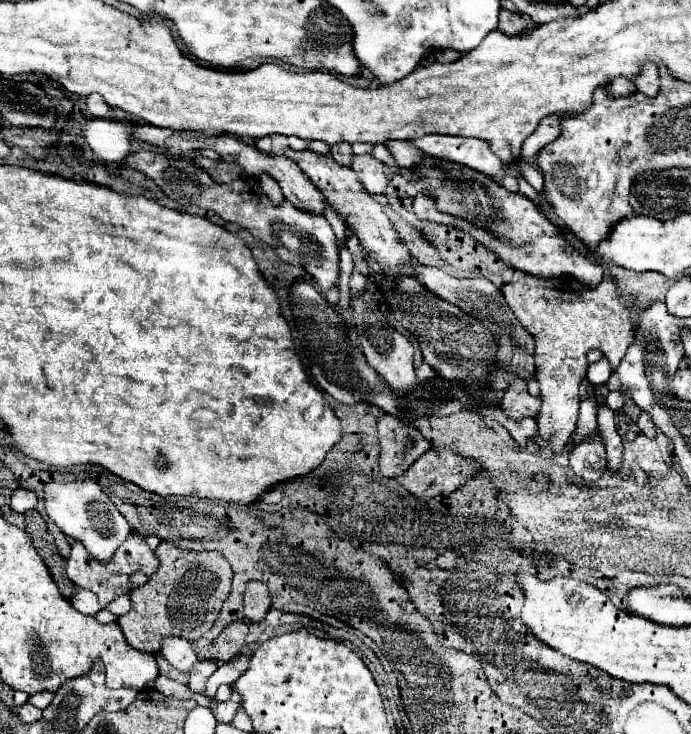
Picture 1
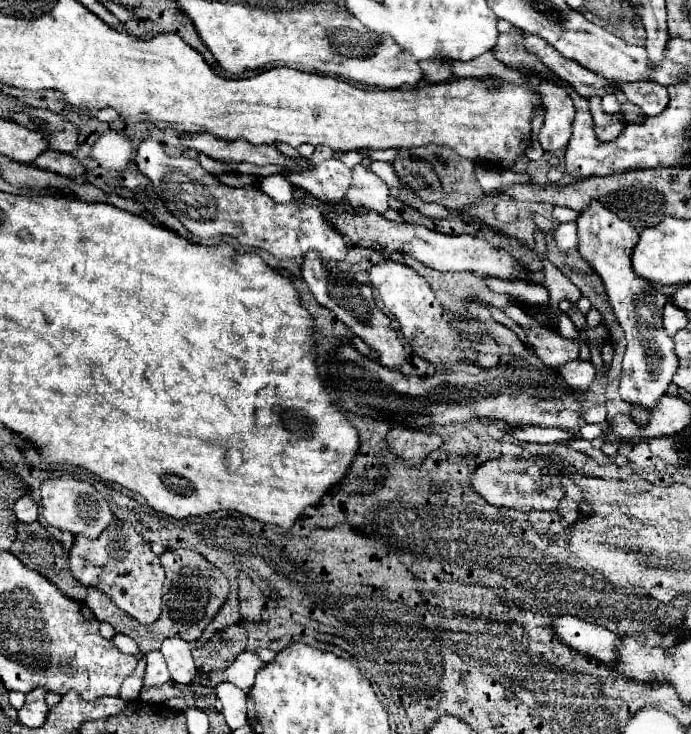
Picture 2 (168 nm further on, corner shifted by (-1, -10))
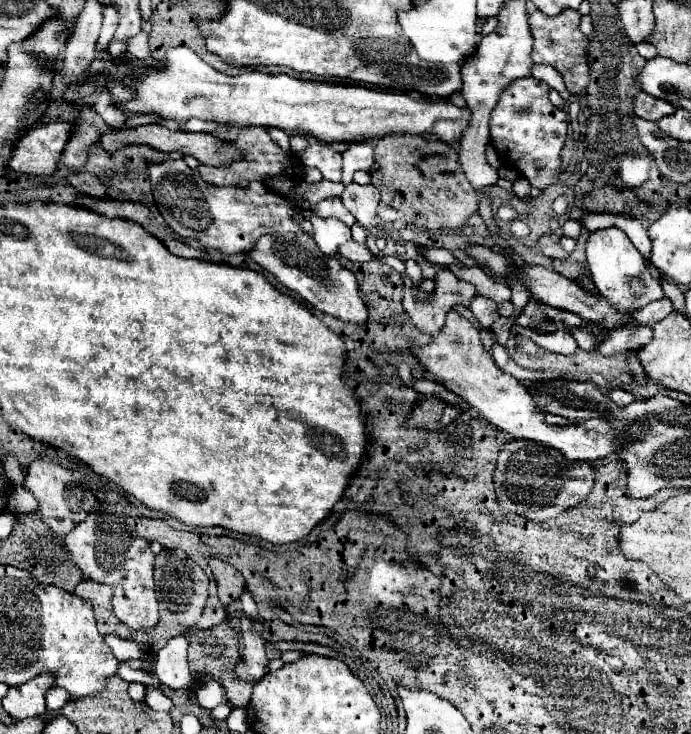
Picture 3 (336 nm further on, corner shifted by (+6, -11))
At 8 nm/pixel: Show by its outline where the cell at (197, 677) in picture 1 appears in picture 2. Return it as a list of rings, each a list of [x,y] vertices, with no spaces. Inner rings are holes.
[[[241,652],[227,670],[197,674],[197,678],[193,682],[195,684],[211,684],[211,686],[221,684],[221,682],[231,682],[237,688],[241,688],[243,692],[249,692],[253,686],[253,678],[261,666],[263,666],[263,662],[259,660],[259,656],[255,652]]]

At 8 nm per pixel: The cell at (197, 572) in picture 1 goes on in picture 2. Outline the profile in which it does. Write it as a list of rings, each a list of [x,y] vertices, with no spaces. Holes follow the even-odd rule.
[[[165,550],[161,556],[161,564],[167,574],[163,584],[163,610],[159,620],[151,626],[143,626],[135,622],[135,618],[119,610],[99,590],[89,590],[87,596],[87,606],[93,610],[97,620],[105,620],[117,632],[133,638],[143,656],[153,650],[159,650],[161,642],[169,636],[179,636],[185,642],[199,640],[203,630],[211,624],[211,620],[215,618],[215,614],[219,612],[219,608],[223,606],[229,594],[229,580],[225,578],[225,574],[215,564],[211,564],[209,560],[205,560],[201,554],[193,550]]]

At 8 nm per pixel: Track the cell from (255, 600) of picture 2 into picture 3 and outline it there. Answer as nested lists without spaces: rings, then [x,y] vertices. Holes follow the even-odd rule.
[[[210,557],[208,565],[214,573],[214,579],[218,585],[218,599],[222,605],[230,605],[232,601],[236,601],[242,595],[242,591],[246,591],[244,577],[232,565],[228,565],[216,557]]]

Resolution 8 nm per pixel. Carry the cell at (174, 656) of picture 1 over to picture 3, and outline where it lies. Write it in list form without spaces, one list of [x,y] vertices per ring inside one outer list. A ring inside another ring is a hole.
[[[178,635],[158,651],[154,675],[158,677],[160,685],[166,685],[170,689],[186,689],[192,685],[192,675],[186,663],[186,647],[186,635]]]

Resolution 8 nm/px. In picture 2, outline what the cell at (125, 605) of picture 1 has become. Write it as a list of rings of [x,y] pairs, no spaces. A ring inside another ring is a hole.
[[[118,633],[112,641],[123,653],[133,654],[135,656],[140,653],[136,642],[124,634]]]

